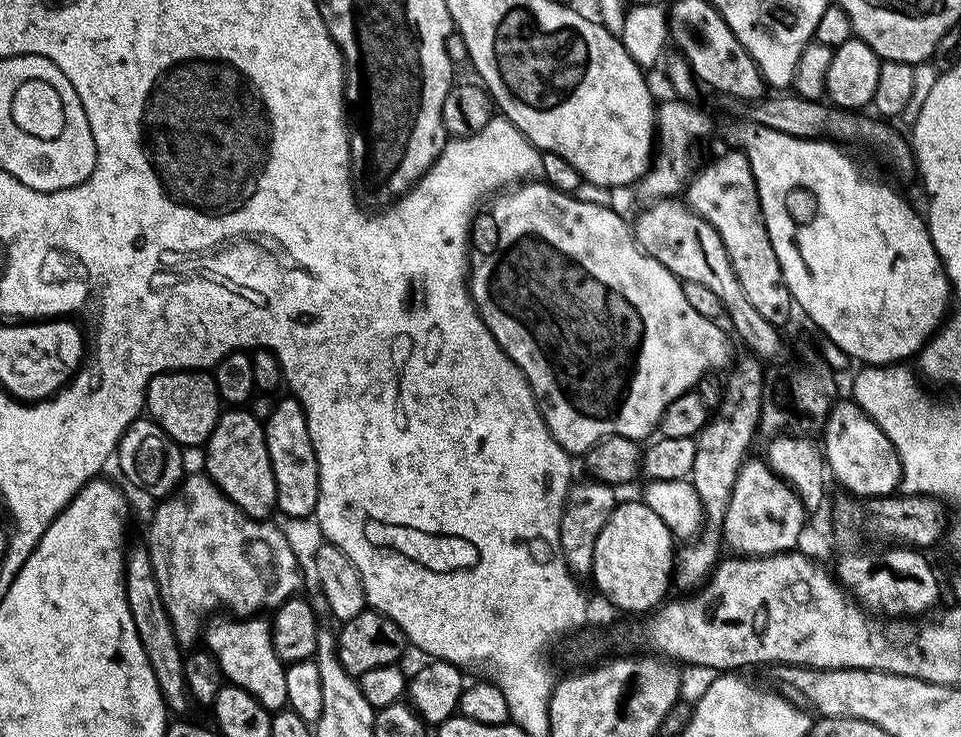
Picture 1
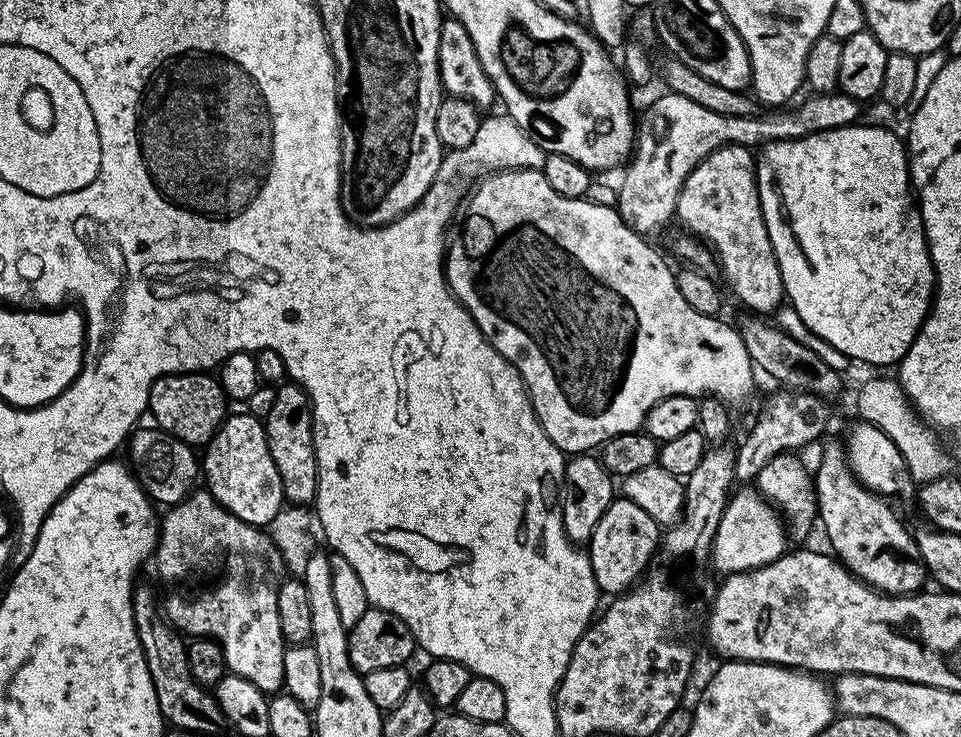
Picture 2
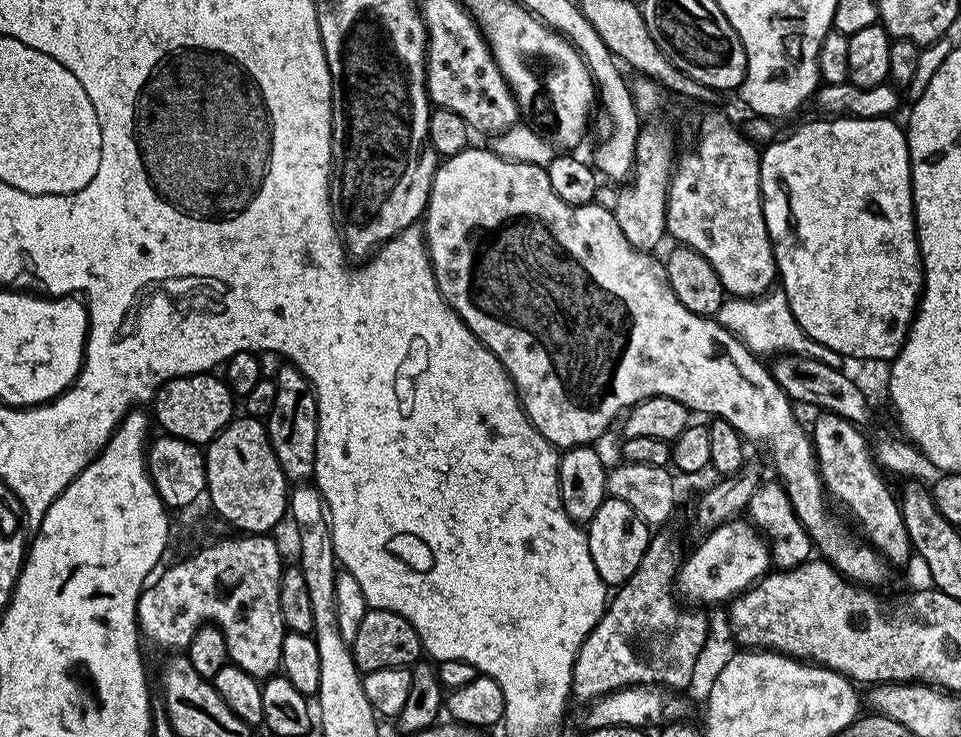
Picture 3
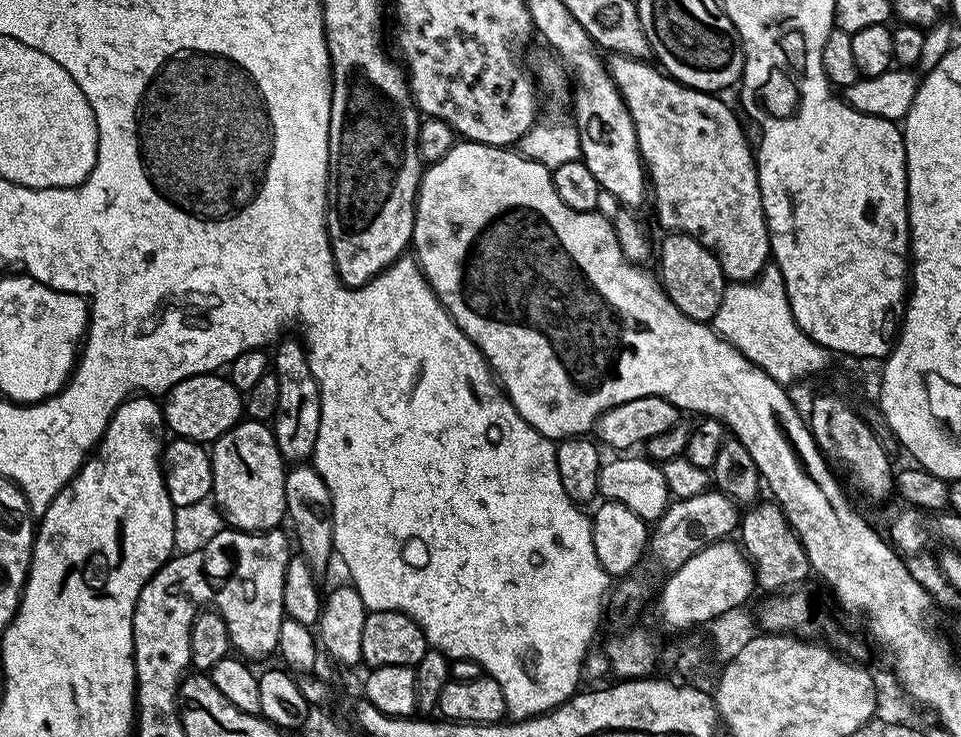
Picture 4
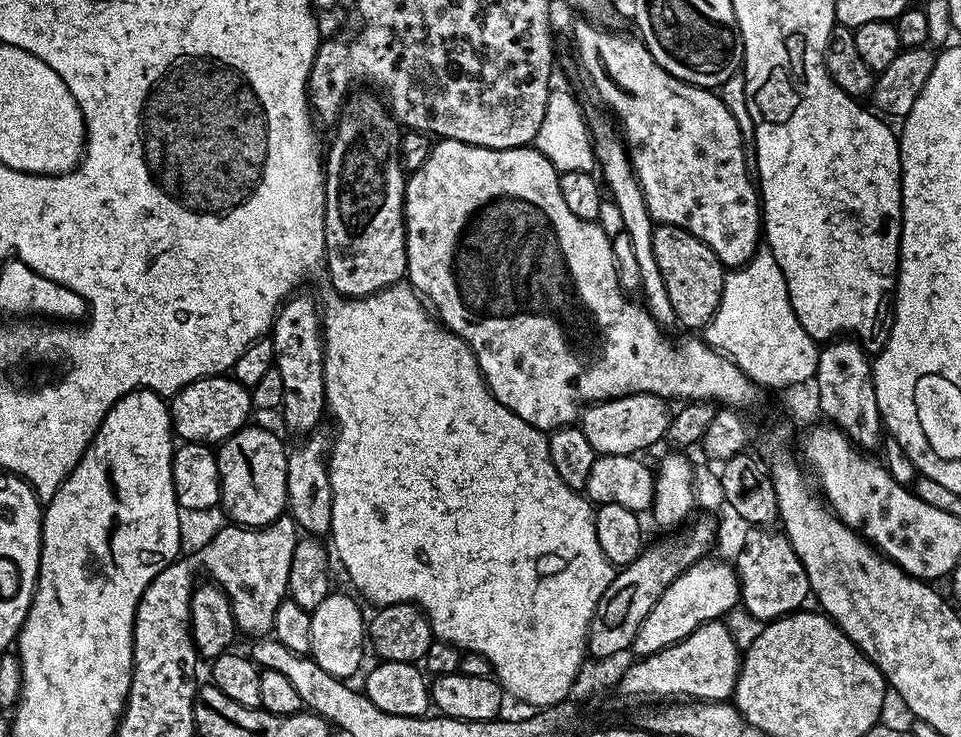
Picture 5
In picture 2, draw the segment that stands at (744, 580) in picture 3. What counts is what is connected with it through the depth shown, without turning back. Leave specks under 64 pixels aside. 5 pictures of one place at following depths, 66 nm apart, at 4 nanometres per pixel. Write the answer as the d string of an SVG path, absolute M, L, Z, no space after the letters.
M755 487L741 488L744 489L740 493L737 491L729 499L722 514L722 522L718 522L718 534L714 534L710 564L713 569L716 567L720 574L749 572L766 566L783 556L790 544L790 537L779 511L769 504Z

